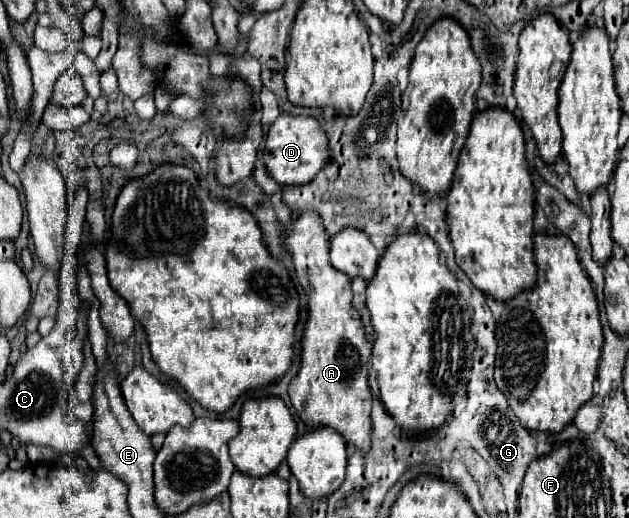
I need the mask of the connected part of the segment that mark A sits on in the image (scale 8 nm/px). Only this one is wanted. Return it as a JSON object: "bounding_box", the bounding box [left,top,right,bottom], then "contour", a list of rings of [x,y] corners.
{"bounding_box":[284,212,374,454],"contour":[[[306,212],[302,218],[292,220],[284,236],[284,244],[296,266],[296,276],[310,298],[310,318],[302,344],[302,368],[288,392],[304,424],[310,428],[330,426],[338,430],[348,444],[366,454],[370,450],[370,410],[374,400],[368,386],[372,344],[366,340],[358,310],[352,308],[350,278],[330,266],[328,240],[326,230],[322,230],[322,220],[314,212]]]}

